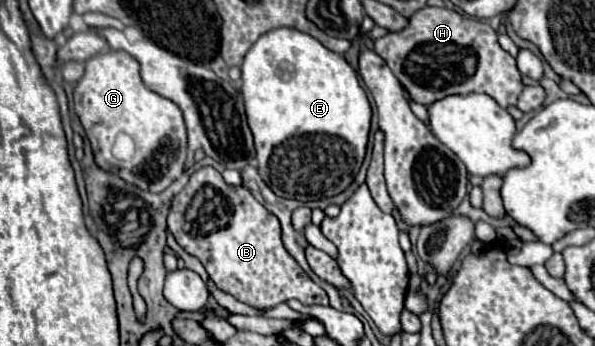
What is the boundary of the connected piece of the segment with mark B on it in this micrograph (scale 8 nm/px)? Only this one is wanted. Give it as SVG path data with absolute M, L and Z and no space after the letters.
M201 167L199 171L195 171L187 187L173 199L171 211L167 215L167 229L189 255L195 255L203 263L209 277L215 281L219 289L231 293L233 297L247 305L267 309L287 299L299 299L303 305L329 305L327 293L285 251L281 243L281 229L277 217L271 215L259 201L255 201L255 197L245 187L227 185L221 173L215 171L213 167Z

